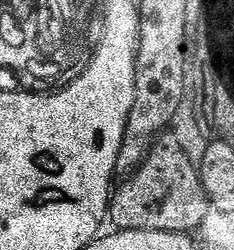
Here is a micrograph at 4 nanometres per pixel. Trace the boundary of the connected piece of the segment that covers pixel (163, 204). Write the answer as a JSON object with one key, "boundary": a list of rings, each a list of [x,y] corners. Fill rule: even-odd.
{"boundary":[[[171,134],[159,137],[153,144],[151,152],[140,167],[123,181],[124,185],[117,187],[110,201],[110,220],[120,230],[162,230],[163,232],[195,233],[195,228],[204,224],[204,219],[210,213],[208,195],[200,185],[200,170],[190,157],[184,153],[180,140]]]}

